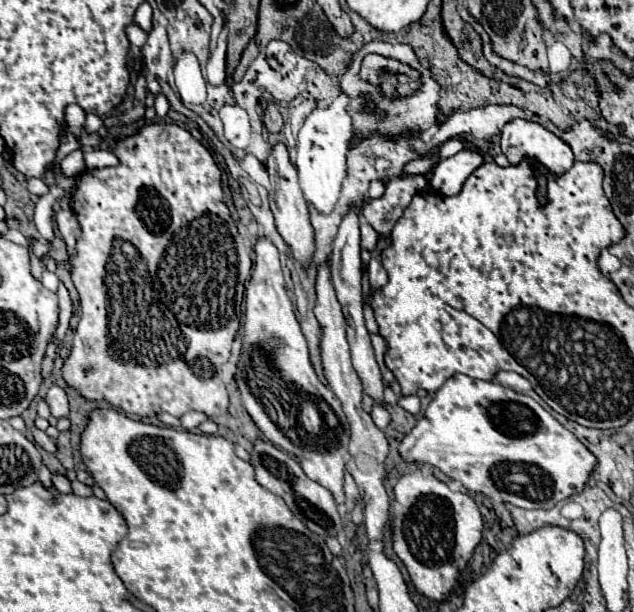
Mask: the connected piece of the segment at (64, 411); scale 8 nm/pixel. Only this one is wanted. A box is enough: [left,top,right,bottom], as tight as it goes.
[46,385,68,419]

